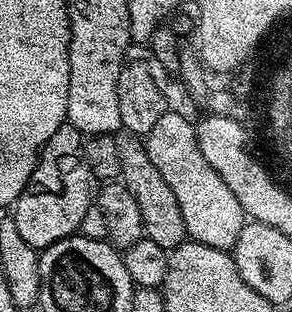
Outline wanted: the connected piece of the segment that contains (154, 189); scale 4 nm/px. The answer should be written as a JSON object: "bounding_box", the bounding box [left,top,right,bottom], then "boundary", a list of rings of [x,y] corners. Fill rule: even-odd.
{"bounding_box":[119,139,188,250],"boundary":[[[131,139],[128,145],[121,148],[121,171],[119,172],[121,183],[137,199],[137,207],[141,211],[143,220],[143,236],[153,239],[157,247],[165,250],[176,249],[182,241],[188,240],[185,231],[185,219],[181,216],[181,206],[177,203],[169,183],[165,183],[165,175],[157,171],[153,159],[149,159],[149,151],[146,144],[139,139]]]}

